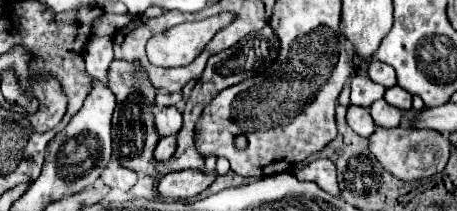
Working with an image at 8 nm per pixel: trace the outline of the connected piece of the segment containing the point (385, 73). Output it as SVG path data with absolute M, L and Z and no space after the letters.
M372 59L370 67L368 67L368 75L372 81L376 83L382 83L384 87L394 87L396 85L396 73L390 65L386 63L380 63L378 59Z

